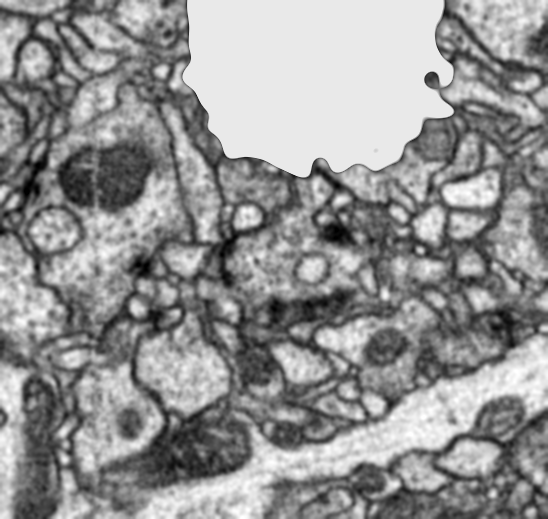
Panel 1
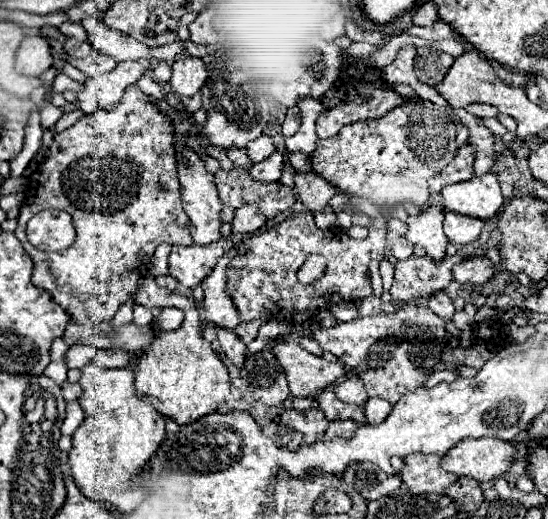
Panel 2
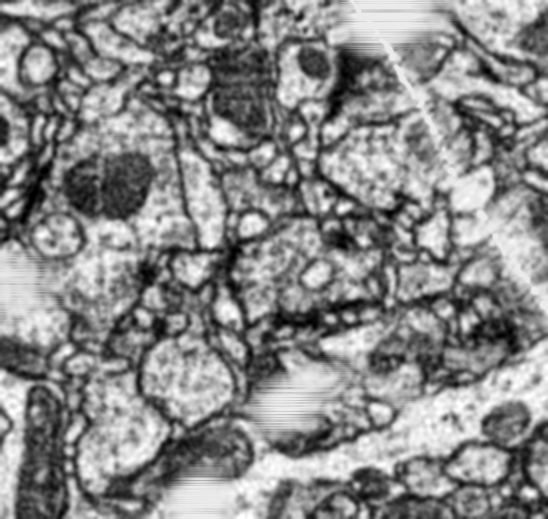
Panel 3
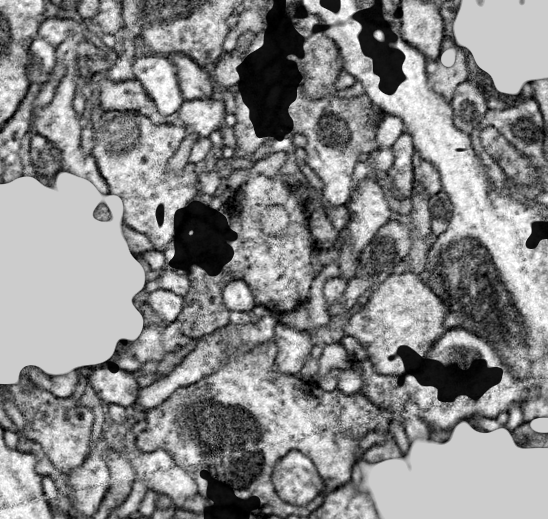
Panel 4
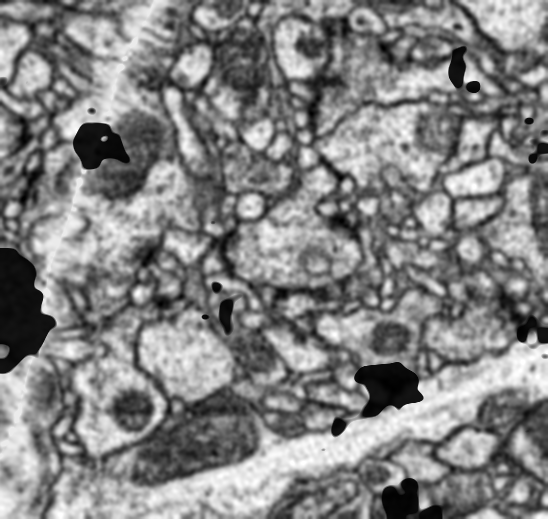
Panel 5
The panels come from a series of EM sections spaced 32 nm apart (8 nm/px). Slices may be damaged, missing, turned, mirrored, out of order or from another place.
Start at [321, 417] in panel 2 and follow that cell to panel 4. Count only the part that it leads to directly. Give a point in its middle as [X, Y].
[421, 215]

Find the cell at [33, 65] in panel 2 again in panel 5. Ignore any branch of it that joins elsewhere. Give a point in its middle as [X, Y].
[35, 74]

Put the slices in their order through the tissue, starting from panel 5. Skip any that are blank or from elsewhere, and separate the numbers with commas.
5, 4, 1, 3, 2

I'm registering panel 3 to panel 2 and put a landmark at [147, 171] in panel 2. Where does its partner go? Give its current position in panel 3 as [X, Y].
[152, 177]

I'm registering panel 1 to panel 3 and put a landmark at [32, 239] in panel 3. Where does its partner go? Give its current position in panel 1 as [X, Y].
[27, 233]

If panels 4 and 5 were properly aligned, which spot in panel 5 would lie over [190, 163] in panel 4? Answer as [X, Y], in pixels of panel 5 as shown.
[390, 191]

